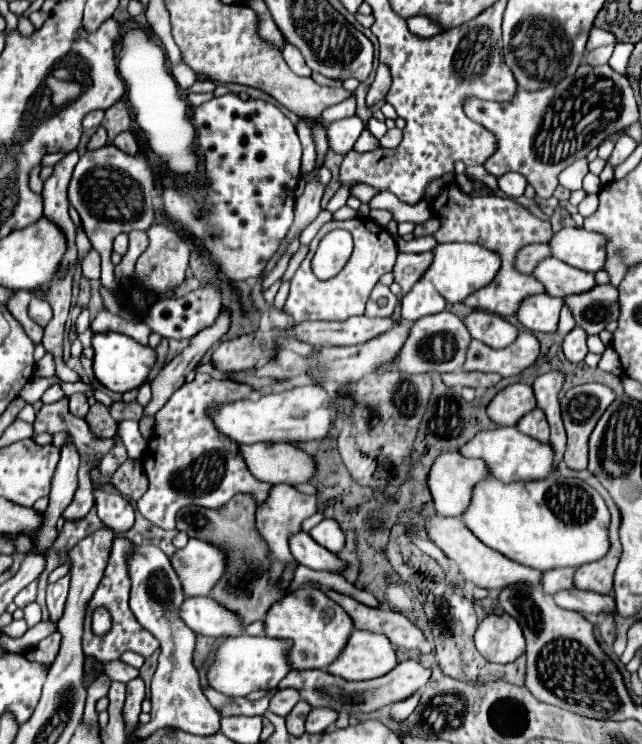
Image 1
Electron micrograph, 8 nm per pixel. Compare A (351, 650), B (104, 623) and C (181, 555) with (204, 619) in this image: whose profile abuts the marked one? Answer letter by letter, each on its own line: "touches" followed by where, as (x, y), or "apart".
A: apart
B: apart
C: touches (196, 596)

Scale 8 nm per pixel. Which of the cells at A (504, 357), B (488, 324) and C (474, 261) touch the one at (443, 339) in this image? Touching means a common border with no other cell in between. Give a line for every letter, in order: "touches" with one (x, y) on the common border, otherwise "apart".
A: touches (466, 354)
B: touches (466, 328)
C: touches (429, 315)

